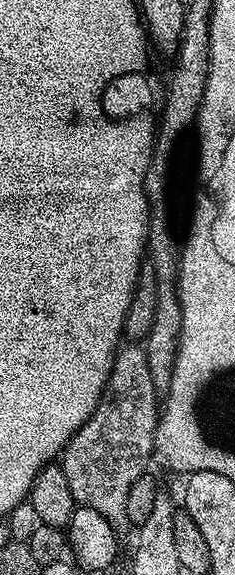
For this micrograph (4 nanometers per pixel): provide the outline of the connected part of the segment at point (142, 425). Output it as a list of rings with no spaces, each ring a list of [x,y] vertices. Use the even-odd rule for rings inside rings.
[[[139,344],[127,345],[115,355],[111,375],[97,408],[89,416],[89,420],[85,420],[85,424],[81,424],[77,433],[67,441],[61,455],[65,480],[69,480],[69,488],[76,503],[93,508],[93,512],[101,512],[101,516],[105,516],[105,520],[113,524],[128,521],[129,488],[133,488],[133,484],[137,484],[137,480],[148,473],[147,465],[153,462],[155,429],[159,427],[161,413],[161,394],[155,388],[155,381],[147,363],[146,349]]]

